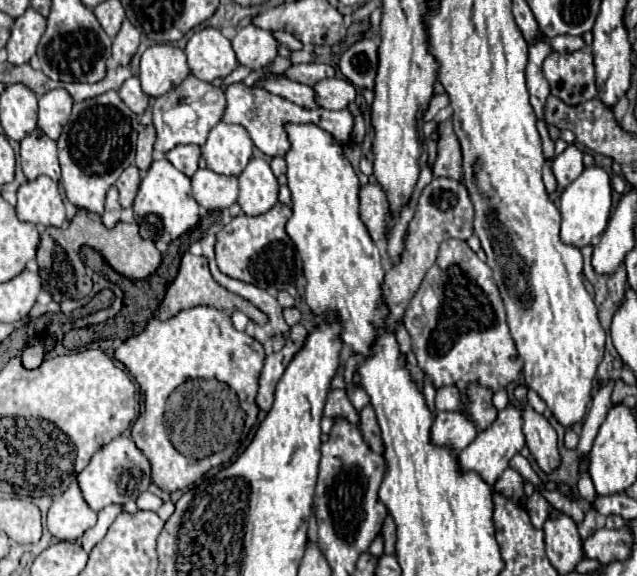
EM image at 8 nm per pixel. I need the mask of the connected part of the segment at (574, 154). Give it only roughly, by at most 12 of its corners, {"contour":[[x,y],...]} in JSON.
{"contour":[[570,143],[554,157],[558,185],[568,187],[582,171],[582,149]]}

